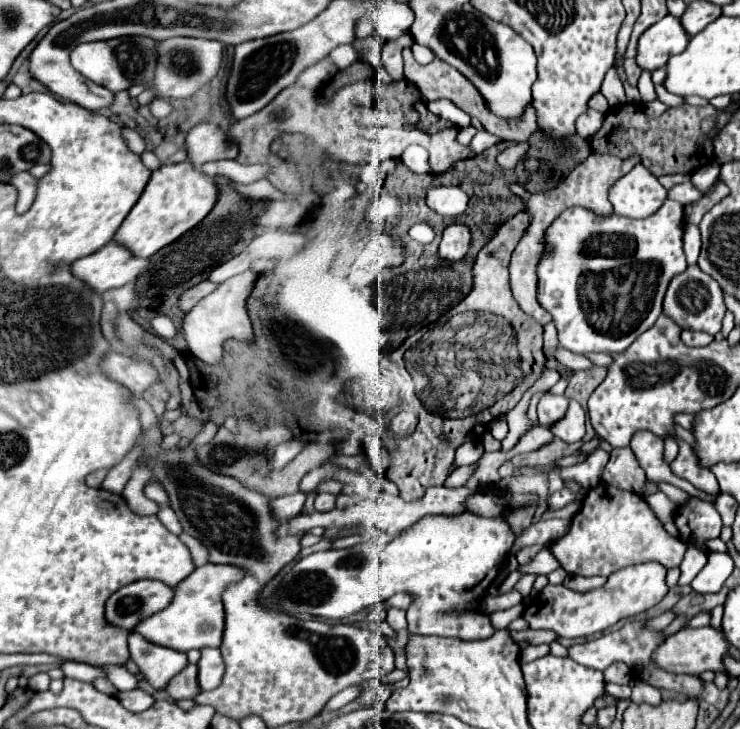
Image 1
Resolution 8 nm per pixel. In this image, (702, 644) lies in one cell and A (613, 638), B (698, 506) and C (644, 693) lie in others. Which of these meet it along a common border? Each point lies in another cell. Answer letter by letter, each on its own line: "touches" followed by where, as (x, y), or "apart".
A: touches (668, 670)
B: apart
C: apart

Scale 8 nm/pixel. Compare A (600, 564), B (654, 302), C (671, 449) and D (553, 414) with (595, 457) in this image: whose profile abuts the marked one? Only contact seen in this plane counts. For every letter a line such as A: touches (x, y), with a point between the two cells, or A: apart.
A: touches (596, 486)
B: apart
C: apart
D: apart

